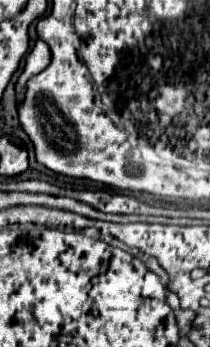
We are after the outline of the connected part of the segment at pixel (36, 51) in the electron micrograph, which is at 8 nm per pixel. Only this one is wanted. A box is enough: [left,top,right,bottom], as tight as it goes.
[17,41,51,99]

